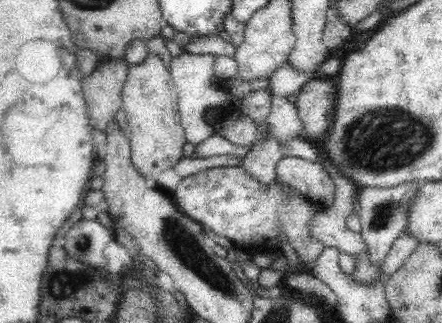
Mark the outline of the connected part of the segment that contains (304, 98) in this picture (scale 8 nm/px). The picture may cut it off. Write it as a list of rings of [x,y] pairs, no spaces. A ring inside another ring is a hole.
[[[317,76],[307,82],[294,102],[294,113],[302,123],[304,137],[317,138],[325,133],[333,107],[333,84],[327,78]]]

